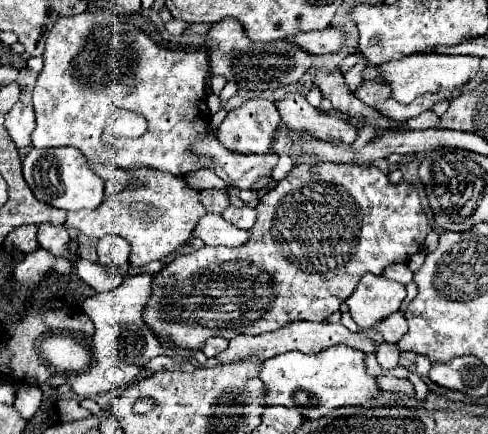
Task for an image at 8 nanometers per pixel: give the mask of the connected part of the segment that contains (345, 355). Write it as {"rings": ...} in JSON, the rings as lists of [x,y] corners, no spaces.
{"rings":[[[332,346],[320,354],[302,354],[294,350],[274,356],[260,366],[260,380],[264,384],[264,400],[282,406],[328,406],[328,408],[366,406],[370,398],[376,398],[380,394],[380,388],[376,386],[376,378],[366,374],[364,354],[348,346]]]}

